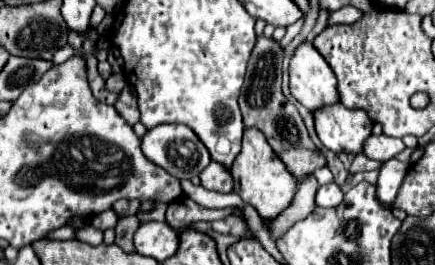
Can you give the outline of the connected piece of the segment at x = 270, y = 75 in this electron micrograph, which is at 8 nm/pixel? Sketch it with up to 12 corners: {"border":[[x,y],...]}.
{"border":[[260,35],[238,103],[300,179],[326,165],[282,93],[284,47]]}

